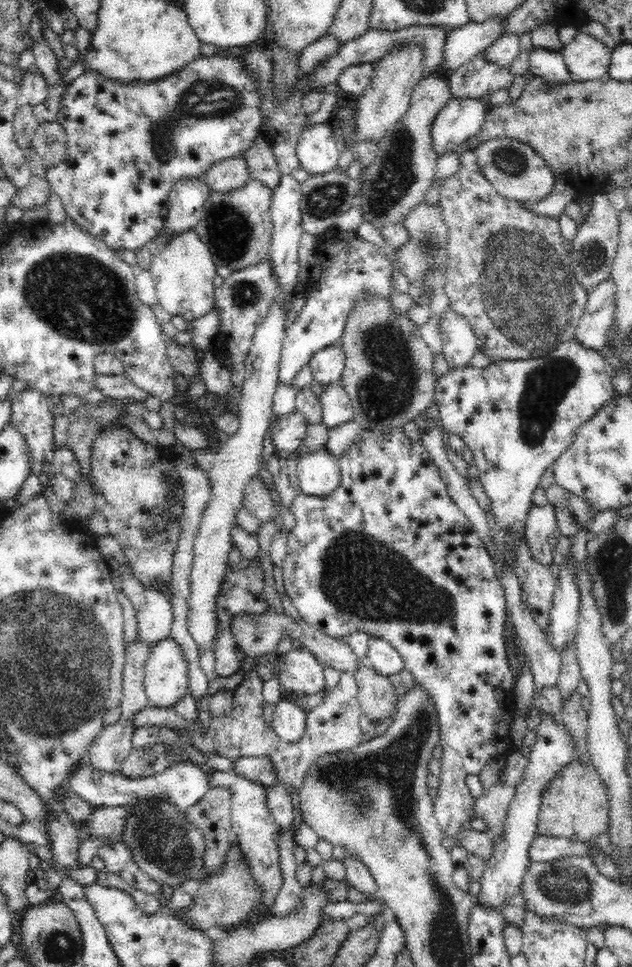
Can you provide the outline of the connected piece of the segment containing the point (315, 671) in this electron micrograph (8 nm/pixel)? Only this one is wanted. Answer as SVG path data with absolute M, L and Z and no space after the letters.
M291 649L277 659L279 684L295 693L316 694L324 690L326 681L321 661L308 649Z

